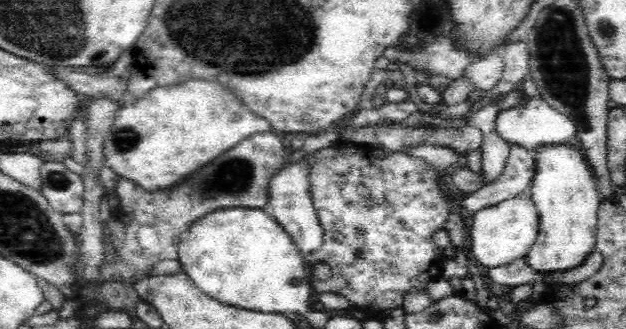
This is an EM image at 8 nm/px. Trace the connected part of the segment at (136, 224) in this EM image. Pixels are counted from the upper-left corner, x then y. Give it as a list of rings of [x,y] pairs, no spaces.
[[[275,131],[254,133],[227,149],[223,157],[211,161],[207,169],[195,173],[187,185],[179,185],[175,193],[143,193],[143,188],[135,189],[131,181],[119,179],[114,192],[121,208],[118,221],[123,223],[126,233],[123,245],[115,251],[113,262],[103,259],[99,271],[103,283],[122,278],[134,287],[137,280],[151,276],[153,264],[178,259],[182,233],[208,213],[225,208],[267,209],[271,178],[287,165],[283,148],[283,141]]]

